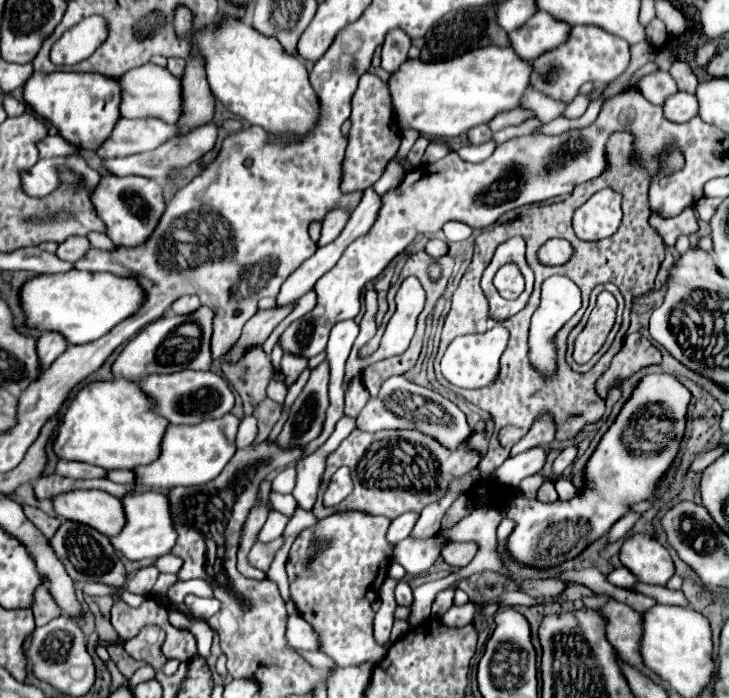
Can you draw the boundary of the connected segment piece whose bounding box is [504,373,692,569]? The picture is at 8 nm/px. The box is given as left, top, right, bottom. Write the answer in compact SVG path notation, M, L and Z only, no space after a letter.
M658 373L642 377L590 455L584 467L584 485L572 499L554 503L524 499L520 495L506 499L506 515L516 523L506 541L510 559L534 569L558 567L608 535L610 527L630 513L634 503L654 499L662 479L680 453L690 401L690 389L676 377Z

